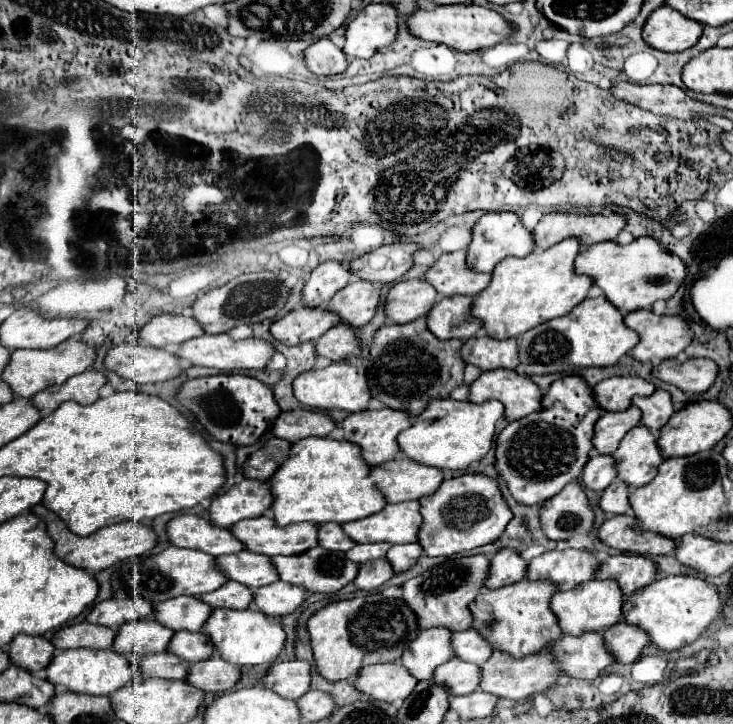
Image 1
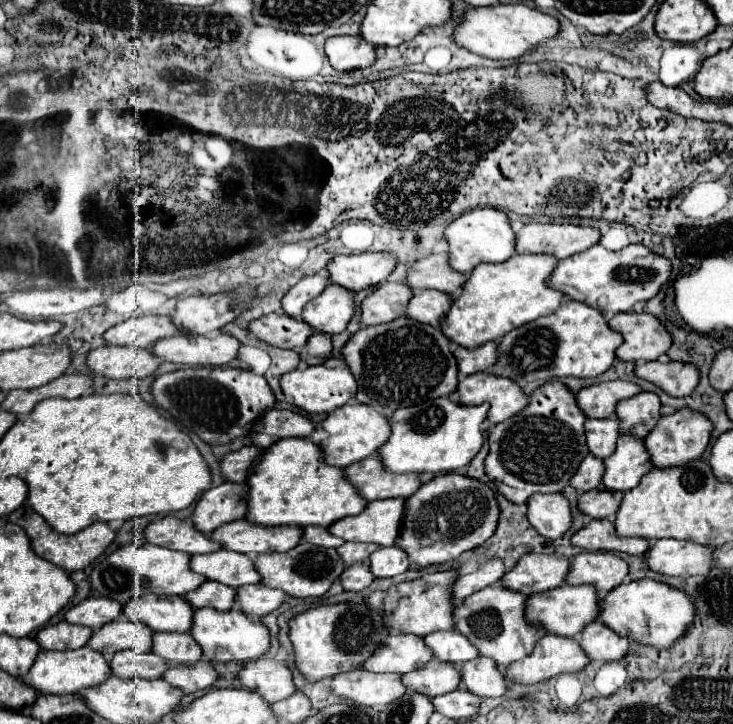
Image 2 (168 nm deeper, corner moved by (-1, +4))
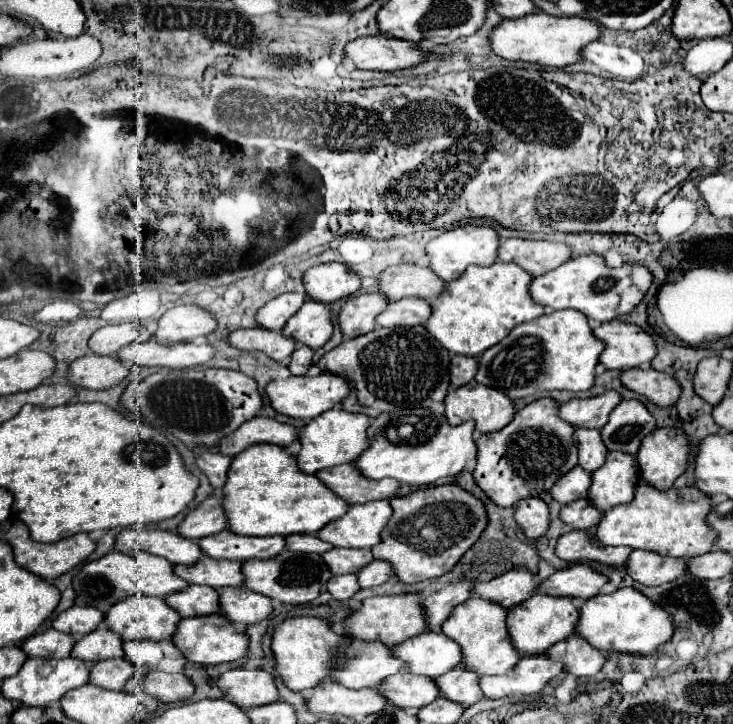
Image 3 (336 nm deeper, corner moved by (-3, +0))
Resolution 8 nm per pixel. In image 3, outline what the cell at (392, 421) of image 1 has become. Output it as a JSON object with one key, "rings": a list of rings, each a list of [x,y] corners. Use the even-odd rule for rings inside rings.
{"rings":[[[342,408],[326,410],[324,414],[310,420],[300,430],[300,442],[302,450],[298,454],[298,466],[306,474],[316,474],[324,468],[340,466],[340,464],[352,464],[364,450],[368,450],[368,422],[370,418],[366,414],[352,414]]]}

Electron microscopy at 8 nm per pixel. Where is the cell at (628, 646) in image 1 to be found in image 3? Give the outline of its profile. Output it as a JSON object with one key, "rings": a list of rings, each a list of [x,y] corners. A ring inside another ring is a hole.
{"rings":[[[572,634],[548,648],[546,656],[564,662],[564,672],[570,672],[574,676],[594,676],[608,660],[608,654],[598,652],[594,646],[588,646],[588,642],[584,642],[584,638],[580,638],[578,634]]]}

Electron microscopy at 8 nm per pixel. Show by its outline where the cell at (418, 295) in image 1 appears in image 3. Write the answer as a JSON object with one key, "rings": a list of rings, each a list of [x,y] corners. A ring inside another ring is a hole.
{"rings":[[[358,294],[344,302],[338,316],[338,324],[344,332],[344,338],[356,338],[368,334],[376,328],[376,314],[388,306],[384,294]]]}

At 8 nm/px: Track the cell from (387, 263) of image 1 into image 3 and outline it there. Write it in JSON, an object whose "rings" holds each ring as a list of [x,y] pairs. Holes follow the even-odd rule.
{"rings":[[[326,262],[320,266],[312,266],[304,274],[304,288],[308,298],[326,304],[356,294],[360,286],[362,286],[360,276],[346,268],[346,264],[342,262]]]}

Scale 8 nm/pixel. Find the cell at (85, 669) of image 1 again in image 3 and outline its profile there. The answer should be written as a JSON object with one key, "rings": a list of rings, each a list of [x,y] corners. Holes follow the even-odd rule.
{"rings":[[[68,656],[64,660],[28,658],[28,662],[24,662],[24,666],[20,668],[20,672],[16,676],[4,680],[2,692],[4,692],[6,698],[18,700],[24,706],[40,706],[40,708],[44,708],[50,702],[60,700],[68,690],[88,684],[88,678],[90,678],[88,664],[80,662],[78,658],[72,658],[72,656]]]}

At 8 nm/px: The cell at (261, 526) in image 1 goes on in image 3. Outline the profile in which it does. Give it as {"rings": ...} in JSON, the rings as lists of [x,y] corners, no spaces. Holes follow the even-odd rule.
{"rings":[[[222,530],[218,534],[206,536],[200,542],[200,548],[204,554],[216,558],[216,560],[252,560],[252,558],[274,558],[280,554],[284,546],[284,536],[240,536],[234,534],[232,530]],[[262,554],[272,554],[272,556],[262,556]]]}

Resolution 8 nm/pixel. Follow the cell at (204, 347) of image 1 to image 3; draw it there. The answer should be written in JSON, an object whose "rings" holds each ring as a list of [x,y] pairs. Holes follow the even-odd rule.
{"rings":[[[136,342],[118,352],[120,360],[138,366],[160,366],[170,370],[186,370],[194,366],[208,364],[214,356],[214,346],[178,342],[170,346],[160,346],[158,342]]]}

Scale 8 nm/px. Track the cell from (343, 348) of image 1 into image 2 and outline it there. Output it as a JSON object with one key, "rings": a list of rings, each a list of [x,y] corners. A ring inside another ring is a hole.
{"rings":[[[312,334],[310,340],[306,342],[306,346],[300,352],[300,362],[306,366],[316,366],[322,364],[330,358],[332,354],[332,342],[330,336],[326,334]]]}

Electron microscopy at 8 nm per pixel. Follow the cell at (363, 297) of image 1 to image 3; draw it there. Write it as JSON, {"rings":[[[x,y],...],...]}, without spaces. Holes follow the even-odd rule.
{"rings":[[[306,300],[302,308],[286,322],[284,334],[292,336],[296,342],[318,350],[324,346],[334,332],[330,306],[316,300]]]}

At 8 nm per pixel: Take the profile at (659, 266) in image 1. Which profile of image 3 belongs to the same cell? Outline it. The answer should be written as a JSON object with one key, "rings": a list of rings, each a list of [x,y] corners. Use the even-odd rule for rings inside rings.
{"rings":[[[588,254],[570,258],[548,274],[534,278],[530,284],[530,294],[536,302],[540,302],[542,306],[550,306],[552,310],[574,308],[594,322],[608,322],[632,312],[646,296],[652,280],[652,272],[640,262],[626,262],[620,268],[610,268],[602,256]]]}

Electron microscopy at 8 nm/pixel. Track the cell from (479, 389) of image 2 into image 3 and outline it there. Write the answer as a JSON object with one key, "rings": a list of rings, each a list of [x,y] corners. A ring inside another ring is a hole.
{"rings":[[[478,382],[450,390],[444,404],[450,424],[462,424],[472,418],[476,430],[482,434],[502,430],[516,414],[514,402],[506,394],[500,394],[500,390],[492,390],[490,386],[480,386]]]}

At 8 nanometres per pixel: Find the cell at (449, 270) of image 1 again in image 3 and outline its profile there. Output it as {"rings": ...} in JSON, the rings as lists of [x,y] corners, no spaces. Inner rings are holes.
{"rings":[[[398,264],[390,266],[380,274],[380,292],[390,300],[402,300],[408,296],[418,296],[424,300],[436,298],[444,290],[446,282],[432,274],[432,268],[418,264]]]}

